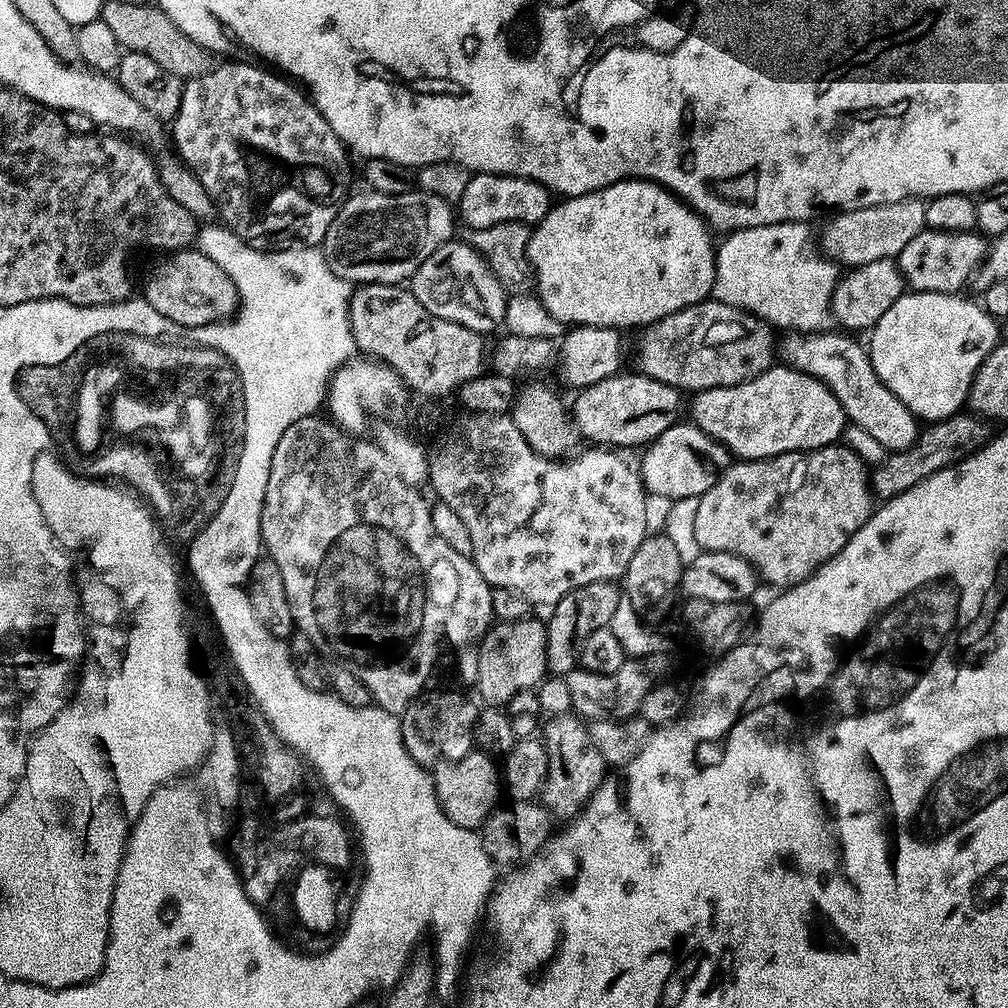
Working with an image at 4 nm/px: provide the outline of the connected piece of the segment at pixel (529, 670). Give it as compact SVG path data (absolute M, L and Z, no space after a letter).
M543 619L515 620L514 622L496 622L487 632L479 637L478 647L478 678L474 685L475 691L480 691L483 703L488 706L507 706L511 698L518 694L518 690L536 688L540 681L545 679L548 672L548 659L546 658L546 634L548 625Z

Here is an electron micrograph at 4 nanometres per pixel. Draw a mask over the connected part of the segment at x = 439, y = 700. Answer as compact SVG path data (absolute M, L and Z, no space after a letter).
M427 689L412 700L400 714L403 745L416 762L425 766L462 758L466 753L473 751L473 728L478 712L477 703L475 705L460 692Z

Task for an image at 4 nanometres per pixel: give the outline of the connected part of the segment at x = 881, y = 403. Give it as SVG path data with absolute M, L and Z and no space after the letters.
M840 330L822 332L788 332L785 340L778 344L778 356L787 367L797 368L806 376L823 382L838 398L845 417L851 423L862 426L878 442L882 442L885 453L906 450L920 435L921 425L916 415L909 410L874 374L874 366L868 357L868 349L851 335Z

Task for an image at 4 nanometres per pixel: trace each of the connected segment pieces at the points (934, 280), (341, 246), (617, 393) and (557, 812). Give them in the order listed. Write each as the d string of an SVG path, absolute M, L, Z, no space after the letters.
M925 227L923 232L914 234L902 249L895 262L905 285L914 292L959 293L975 277L980 265L988 257L990 244L979 231L943 232Z
M363 190L349 195L344 205L338 210L334 222L330 222L330 230L326 230L326 238L322 245L324 261L338 278L348 281L349 285L362 284L398 284L411 281L412 276L447 240L453 239L452 232L458 225L453 205L429 192L413 190L406 194L382 194L371 190Z
M621 370L575 393L576 401L571 401L570 415L576 431L585 441L592 440L588 442L596 446L611 446L616 450L632 448L635 444L647 446L658 438L658 434L681 419L680 389L643 376L638 370L628 371Z
M572 712L547 717L542 724L542 741L548 755L548 772L539 790L539 803L557 821L573 820L580 815L580 809L588 803L594 790L604 781L604 759L602 754L598 754L598 749L590 738L588 724Z

